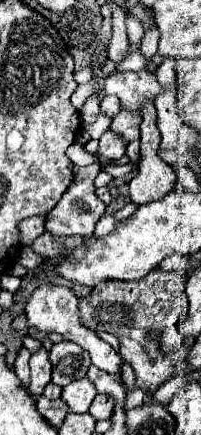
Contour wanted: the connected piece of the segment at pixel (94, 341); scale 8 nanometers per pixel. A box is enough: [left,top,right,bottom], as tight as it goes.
[26,283,120,373]

